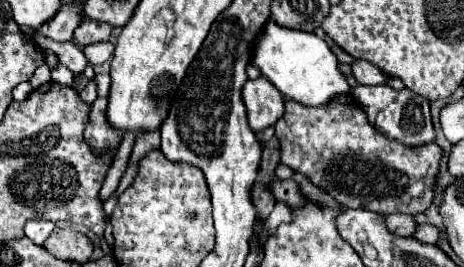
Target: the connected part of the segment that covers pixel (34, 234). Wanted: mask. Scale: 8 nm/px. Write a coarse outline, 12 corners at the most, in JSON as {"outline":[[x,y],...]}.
{"outline":[[27,221],[25,237],[43,245],[55,223]]}

